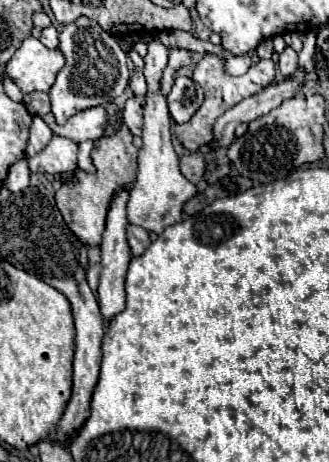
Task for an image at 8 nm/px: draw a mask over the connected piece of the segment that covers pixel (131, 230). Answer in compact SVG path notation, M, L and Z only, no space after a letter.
M128 223L126 235L128 235L128 245L130 245L130 253L132 253L132 257L138 257L140 253L144 253L144 249L148 249L148 245L150 245L150 237L148 237L148 231L146 231L146 229Z

